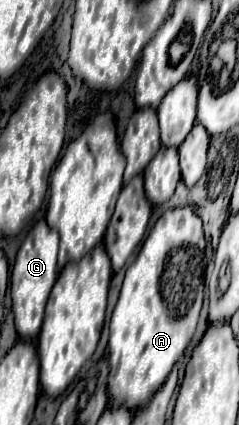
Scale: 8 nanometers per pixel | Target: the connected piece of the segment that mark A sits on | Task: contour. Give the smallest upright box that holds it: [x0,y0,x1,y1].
[107,207,203,407]

